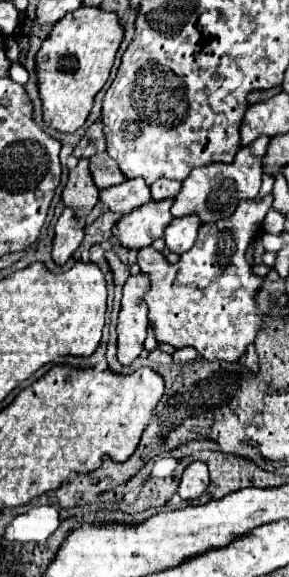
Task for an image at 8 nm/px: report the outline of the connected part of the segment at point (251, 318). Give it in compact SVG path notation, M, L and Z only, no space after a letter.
M268 195L268 197L264 197L264 199L260 199L260 201L240 201L240 205L236 207L234 215L230 215L230 217L226 217L226 219L220 219L220 221L216 221L216 223L206 223L206 225L202 225L202 227L200 227L200 233L198 233L196 245L194 245L190 251L182 253L180 259L178 259L176 263L172 263L172 265L170 265L167 258L161 252L152 246L144 247L144 249L138 251L140 271L150 277L150 291L144 295L144 303L146 303L148 309L150 309L148 319L150 319L150 325L152 325L152 329L154 329L154 337L156 337L158 343L168 343L168 345L172 345L172 347L176 347L176 349L194 347L194 349L198 351L198 355L204 357L206 361L218 361L218 359L222 359L222 361L240 361L240 359L246 355L248 345L254 343L254 339L256 339L256 335L260 333L260 329L264 327L264 319L266 319L266 315L260 313L258 307L256 307L256 293L262 289L262 277L258 277L258 275L252 271L252 263L246 259L246 249L252 245L254 237L256 237L258 231L262 229L262 221L264 221L264 217L266 217L266 213L268 213L270 209L272 209L272 195Z

